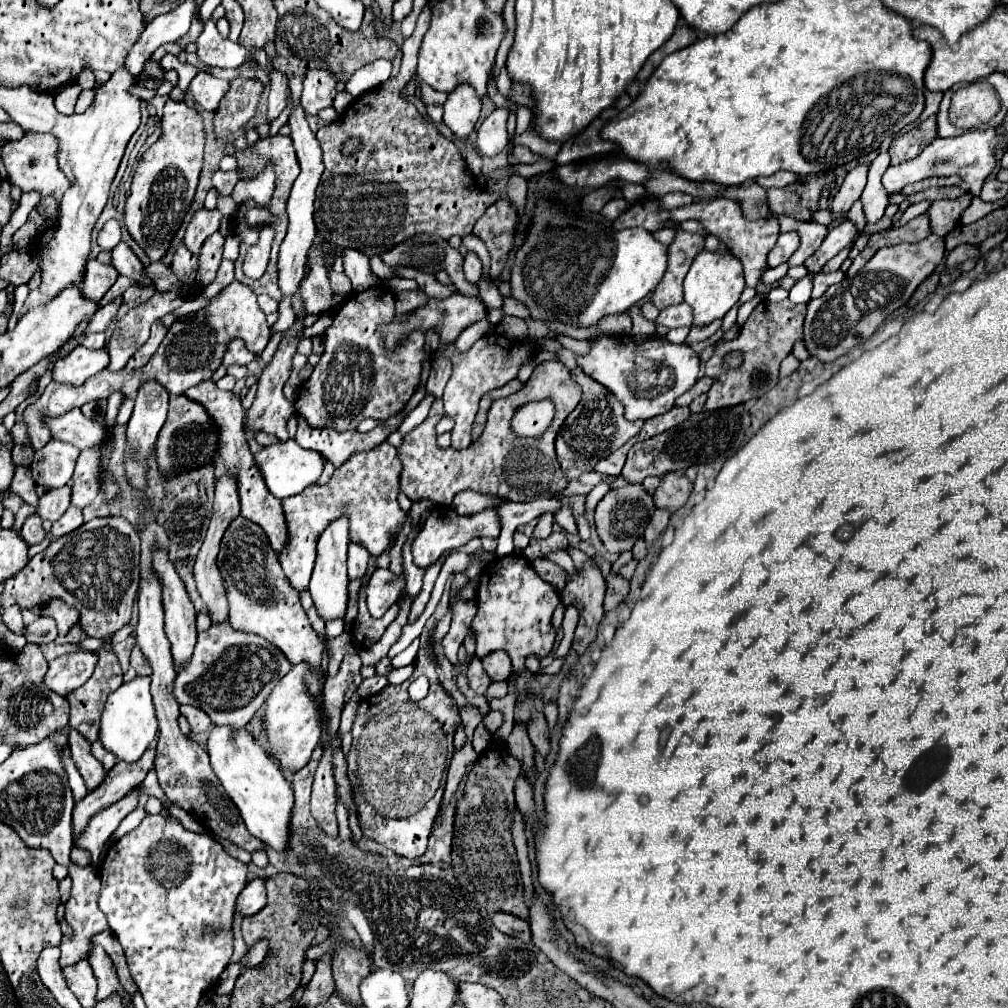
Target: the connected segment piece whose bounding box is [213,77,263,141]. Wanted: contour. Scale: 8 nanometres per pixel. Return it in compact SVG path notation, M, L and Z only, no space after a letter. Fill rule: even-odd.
M241 77L231 81L231 89L223 97L213 121L215 135L219 139L227 141L229 135L237 133L253 117L261 91L263 91L261 81L249 81Z

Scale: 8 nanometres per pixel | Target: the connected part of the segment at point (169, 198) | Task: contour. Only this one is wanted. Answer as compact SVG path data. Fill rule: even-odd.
M169 99L161 117L161 139L139 159L133 175L131 195L125 203L125 227L151 261L161 261L171 239L179 231L197 191L205 151L203 117L183 101Z

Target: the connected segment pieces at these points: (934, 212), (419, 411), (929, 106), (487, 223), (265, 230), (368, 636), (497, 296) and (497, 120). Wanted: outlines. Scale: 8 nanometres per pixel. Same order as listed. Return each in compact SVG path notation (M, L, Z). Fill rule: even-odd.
M963 195L959 199L943 199L943 201L933 201L931 207L927 209L929 215L929 225L931 231L939 237L947 235L961 219L961 213L965 211L965 207L969 205L971 195Z
M429 393L429 395L425 395L423 397L423 401L403 419L403 423L401 423L401 435L405 435L405 433L409 433L413 427L417 427L425 417L427 417L427 413L429 413L429 409L431 409L431 403L435 401L435 397Z
M927 91L927 93L925 93L925 111L923 111L921 117L915 121L915 125L921 123L923 119L927 119L929 115L935 115L935 113L939 111L941 99L943 99L943 93L931 93L931 91Z
M498 200L477 221L473 235L479 237L491 255L491 275L497 279L507 263L517 231L517 211L508 200Z
M261 227L259 230L259 241L247 249L247 255L245 255L245 261L243 261L243 273L249 279L261 279L261 275L265 273L274 235L273 227Z
M365 577L360 588L358 614L357 619L355 619L355 625L353 625L353 637L357 639L357 643L377 643L381 639L381 635L385 633L385 629L391 625L391 621L399 613L399 605L395 603L383 617L371 619L371 615L367 611L366 595L364 592L368 580L369 577Z
M481 279L481 281L479 281L479 291L481 291L483 303L485 303L485 307L487 307L489 311L491 311L491 309L501 309L501 307L503 307L503 295L499 293L499 289L495 287L493 281Z
M497 107L479 127L477 131L477 149L483 157L495 157L501 149L507 147L509 135L507 135L507 107Z

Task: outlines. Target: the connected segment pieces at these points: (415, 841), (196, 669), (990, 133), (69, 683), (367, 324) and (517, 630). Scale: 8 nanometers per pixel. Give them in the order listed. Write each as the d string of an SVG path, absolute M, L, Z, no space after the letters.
M437 789L435 795L425 803L425 807L421 807L421 811L417 811L417 815L411 815L409 819L381 819L381 815L377 815L373 811L373 807L365 807L365 803L357 803L359 805L359 825L363 829L363 835L385 845L387 849L395 851L401 857L407 859L417 859L427 851L427 839L431 835L431 827L435 823L435 817L439 813L439 803L441 803L443 791Z
M225 619L221 623L211 623L207 631L199 633L189 663L177 667L173 695L179 705L187 703L205 711L215 725L233 725L235 729L241 729L251 721L289 669L291 663L277 647L259 635L233 629Z
M987 129L987 131L967 131L959 137L935 137L915 159L905 161L901 165L889 165L889 169L883 175L883 187L889 191L889 195L899 193L905 185L917 183L927 177L949 177L949 175L959 175L965 183L965 187L979 197L981 187L985 183L985 177L993 171L995 167L995 151L999 149L999 143L1005 135L997 135L997 129Z
M77 651L61 655L49 661L49 671L45 675L45 685L57 695L69 695L75 687L81 687L97 665L97 653L93 651Z
M371 287L363 293L351 295L333 315L333 325L325 331L325 351L321 361L313 369L311 377L301 385L299 397L295 401L295 411L301 415L309 427L333 427L337 431L357 429L363 419L389 419L399 413L413 395L413 389L421 383L421 363L427 355L425 351L425 335L421 331L409 333L405 339L405 347L397 347L397 351L385 351L385 343L381 339L381 323L391 323L395 313L395 295L387 287Z
M507 555L485 565L479 577L477 605L479 611L473 619L473 629L477 635L477 657L485 657L497 649L505 649L515 663L515 669L525 669L525 657L529 653L543 659L549 655L555 643L555 629L551 625L551 615L559 603L559 593L543 581L529 559L523 555Z

